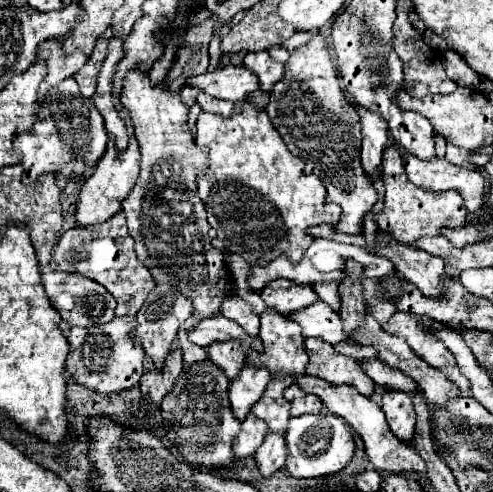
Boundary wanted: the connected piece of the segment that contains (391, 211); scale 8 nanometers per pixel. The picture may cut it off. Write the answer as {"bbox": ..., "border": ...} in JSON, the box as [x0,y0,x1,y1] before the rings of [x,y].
{"bbox":[376,146,466,246],"border":[[[388,146],[382,156],[382,180],[386,188],[384,196],[384,208],[376,216],[376,224],[380,230],[392,234],[398,242],[414,246],[414,240],[420,240],[422,236],[438,236],[444,230],[458,230],[466,226],[466,208],[462,202],[462,196],[456,190],[446,190],[440,194],[426,192],[422,188],[416,188],[404,174],[402,158],[398,154],[396,146]]]}

